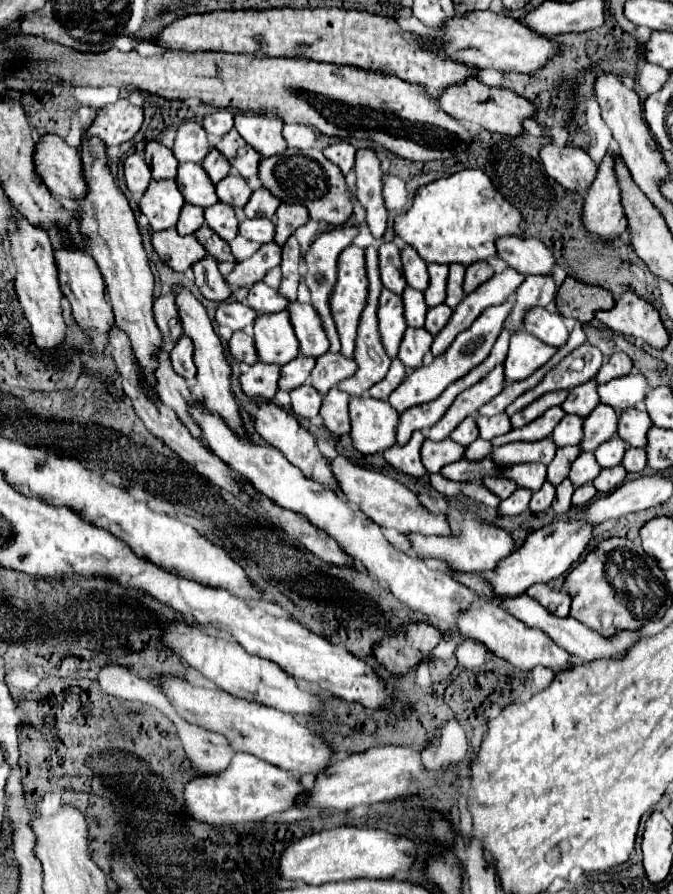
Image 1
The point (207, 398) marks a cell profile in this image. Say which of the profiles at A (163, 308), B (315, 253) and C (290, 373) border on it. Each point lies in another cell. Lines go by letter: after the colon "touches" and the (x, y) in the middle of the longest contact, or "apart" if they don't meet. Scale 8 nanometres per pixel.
A: touches (178, 313)
B: apart
C: apart

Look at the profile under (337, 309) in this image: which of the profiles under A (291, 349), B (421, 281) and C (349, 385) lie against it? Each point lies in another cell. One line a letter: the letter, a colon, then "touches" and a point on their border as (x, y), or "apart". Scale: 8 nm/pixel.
A: apart
B: apart
C: touches (364, 303)

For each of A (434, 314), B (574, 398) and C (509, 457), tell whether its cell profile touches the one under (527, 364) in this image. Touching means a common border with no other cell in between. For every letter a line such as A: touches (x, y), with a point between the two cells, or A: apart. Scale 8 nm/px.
A: apart
B: apart
C: apart

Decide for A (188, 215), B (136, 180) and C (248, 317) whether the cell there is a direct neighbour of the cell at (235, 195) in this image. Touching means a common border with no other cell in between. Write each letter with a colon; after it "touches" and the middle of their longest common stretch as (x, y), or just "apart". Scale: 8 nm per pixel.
A: apart
B: apart
C: apart

